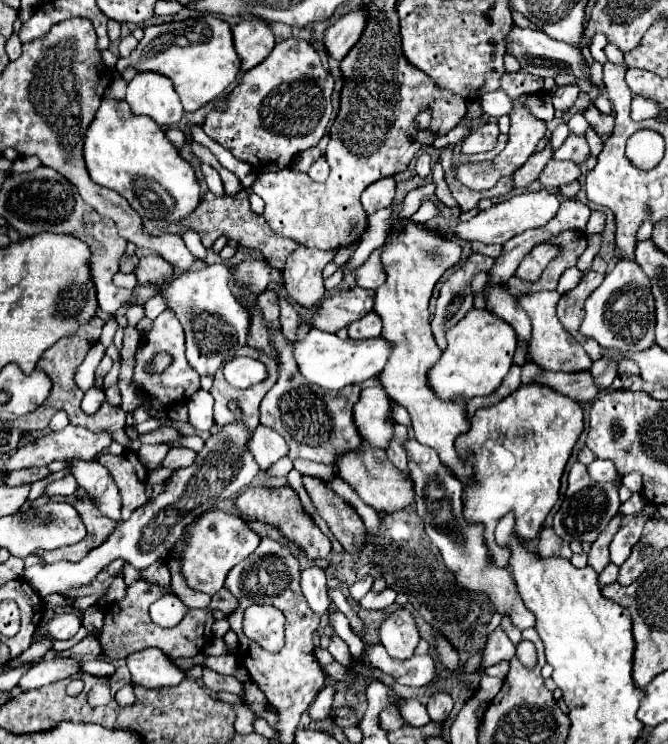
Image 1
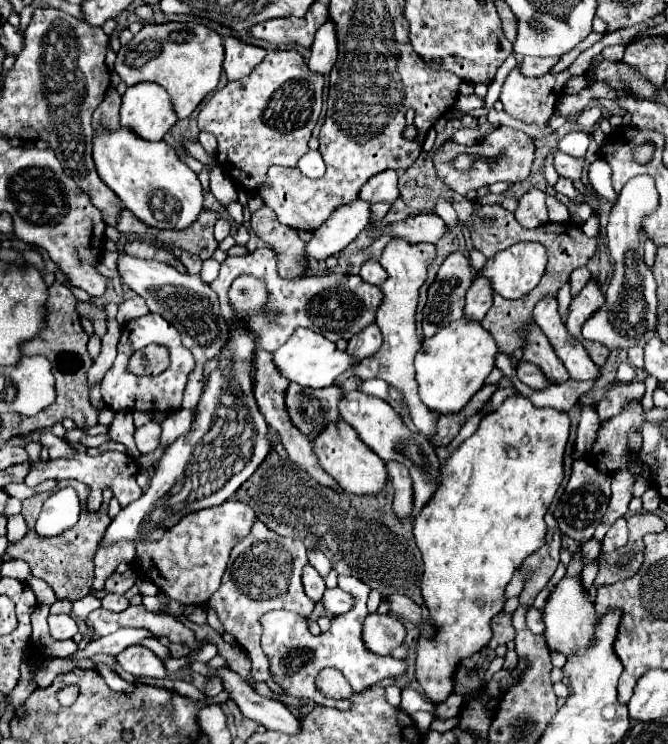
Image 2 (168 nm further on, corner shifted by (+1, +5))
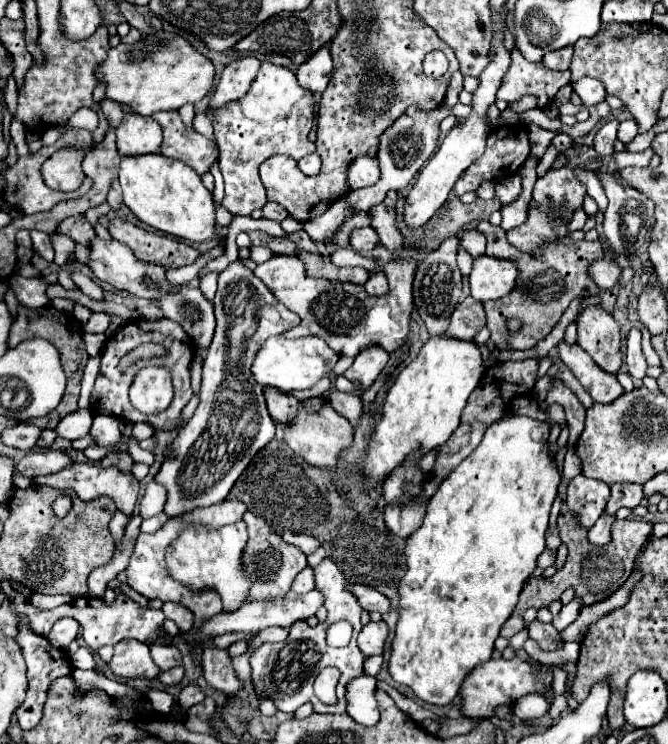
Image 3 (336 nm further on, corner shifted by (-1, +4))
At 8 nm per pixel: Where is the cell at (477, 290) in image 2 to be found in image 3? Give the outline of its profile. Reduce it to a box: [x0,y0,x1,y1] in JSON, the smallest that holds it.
[439,296,485,342]

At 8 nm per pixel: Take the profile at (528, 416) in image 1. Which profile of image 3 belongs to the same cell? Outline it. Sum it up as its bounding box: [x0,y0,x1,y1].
[389,416,561,706]

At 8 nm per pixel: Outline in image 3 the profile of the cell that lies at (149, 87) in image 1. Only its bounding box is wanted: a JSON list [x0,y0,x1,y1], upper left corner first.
[117,114,161,156]

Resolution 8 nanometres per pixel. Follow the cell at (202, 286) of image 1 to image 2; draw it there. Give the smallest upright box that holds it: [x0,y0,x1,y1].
[117,255,231,363]

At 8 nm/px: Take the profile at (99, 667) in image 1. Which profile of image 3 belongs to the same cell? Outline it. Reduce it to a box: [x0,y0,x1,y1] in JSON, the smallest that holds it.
[147,690,175,714]

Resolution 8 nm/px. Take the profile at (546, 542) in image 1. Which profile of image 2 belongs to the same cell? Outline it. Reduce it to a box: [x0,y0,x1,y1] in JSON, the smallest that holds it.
[519,513,561,605]

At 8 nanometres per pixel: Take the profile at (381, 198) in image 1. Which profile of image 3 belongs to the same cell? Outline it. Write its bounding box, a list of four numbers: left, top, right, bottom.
[347,156,379,194]

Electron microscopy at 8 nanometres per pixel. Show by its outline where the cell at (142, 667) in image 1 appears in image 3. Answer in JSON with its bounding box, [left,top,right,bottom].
[109,640,161,680]

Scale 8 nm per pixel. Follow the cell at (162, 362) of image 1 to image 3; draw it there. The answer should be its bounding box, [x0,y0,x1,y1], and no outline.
[119,344,165,368]

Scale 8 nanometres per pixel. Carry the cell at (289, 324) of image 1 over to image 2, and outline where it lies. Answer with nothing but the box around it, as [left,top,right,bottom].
[211,247,381,351]

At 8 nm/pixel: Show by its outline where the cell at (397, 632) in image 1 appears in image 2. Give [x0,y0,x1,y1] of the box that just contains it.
[363,613,405,655]

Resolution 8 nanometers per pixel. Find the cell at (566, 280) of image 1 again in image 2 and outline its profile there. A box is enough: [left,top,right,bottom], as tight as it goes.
[557,281,571,321]

